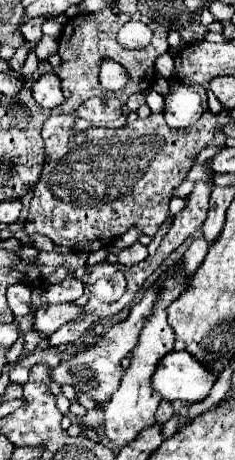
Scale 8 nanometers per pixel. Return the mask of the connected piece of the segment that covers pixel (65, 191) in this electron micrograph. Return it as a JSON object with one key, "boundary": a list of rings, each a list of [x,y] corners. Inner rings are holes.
{"boundary":[[[207,112],[199,118],[199,122],[195,122],[193,126],[189,128],[183,128],[183,130],[175,130],[175,128],[169,128],[165,122],[157,124],[157,126],[147,126],[147,128],[135,128],[135,126],[123,126],[123,128],[87,128],[85,132],[69,132],[69,114],[53,114],[45,120],[43,128],[41,128],[41,136],[43,136],[43,142],[45,142],[45,168],[41,172],[41,178],[39,182],[35,184],[35,190],[33,190],[33,198],[31,198],[31,208],[29,208],[29,216],[27,216],[27,222],[25,222],[25,232],[27,234],[43,234],[43,236],[49,236],[57,246],[63,246],[63,248],[69,248],[69,250],[93,250],[93,248],[99,248],[99,242],[101,244],[109,244],[113,240],[117,240],[119,236],[123,236],[129,228],[137,228],[139,234],[147,234],[147,236],[155,236],[157,228],[169,218],[169,200],[175,196],[175,188],[185,180],[187,172],[191,170],[193,166],[193,160],[197,158],[197,154],[213,140],[215,136],[215,128],[217,128],[217,118]]]}

